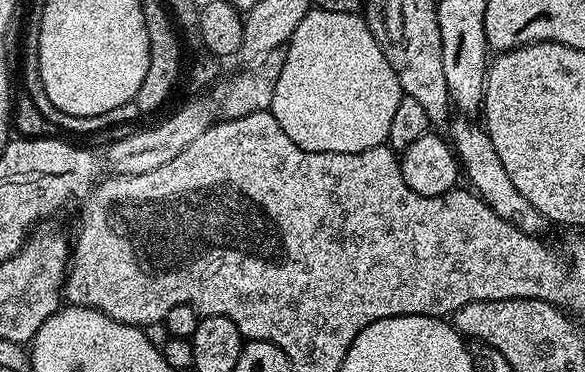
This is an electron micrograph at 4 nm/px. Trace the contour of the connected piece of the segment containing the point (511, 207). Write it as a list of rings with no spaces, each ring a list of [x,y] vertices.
[[[459,117],[459,120],[453,123],[450,124],[452,127],[449,139],[453,144],[457,160],[465,172],[465,179],[472,183],[468,184],[475,194],[487,202],[489,209],[493,209],[497,217],[509,221],[509,225],[521,229],[527,235],[542,236],[544,234],[542,231],[549,227],[549,220],[537,209],[533,209],[533,205],[529,205],[529,201],[525,201],[521,193],[517,193],[517,185],[509,181],[509,173],[505,173],[501,165],[501,157],[497,157],[497,149],[493,149],[493,141],[487,136],[486,130],[478,122],[475,124],[475,121],[467,117]]]

